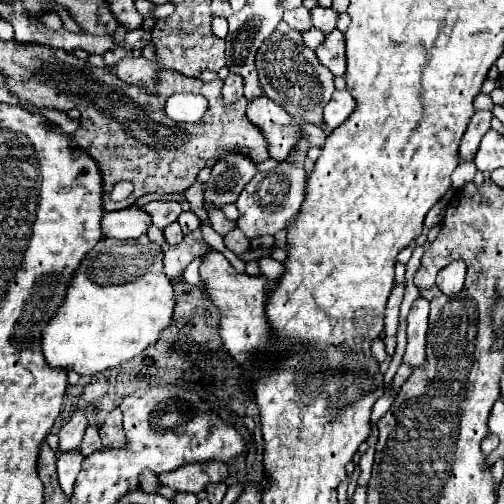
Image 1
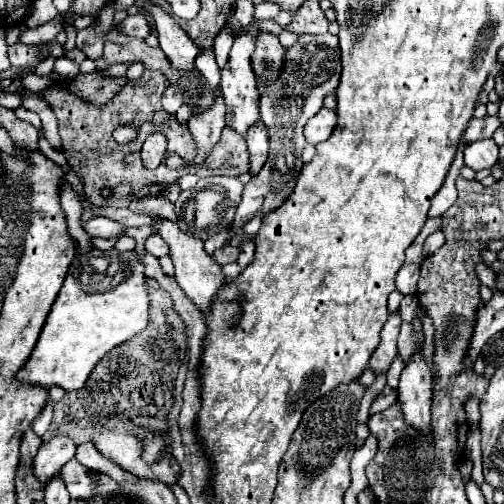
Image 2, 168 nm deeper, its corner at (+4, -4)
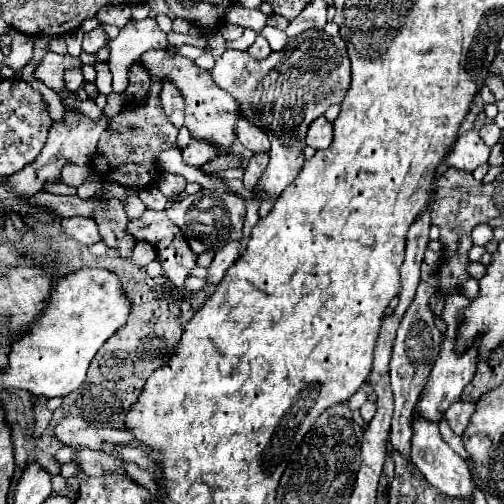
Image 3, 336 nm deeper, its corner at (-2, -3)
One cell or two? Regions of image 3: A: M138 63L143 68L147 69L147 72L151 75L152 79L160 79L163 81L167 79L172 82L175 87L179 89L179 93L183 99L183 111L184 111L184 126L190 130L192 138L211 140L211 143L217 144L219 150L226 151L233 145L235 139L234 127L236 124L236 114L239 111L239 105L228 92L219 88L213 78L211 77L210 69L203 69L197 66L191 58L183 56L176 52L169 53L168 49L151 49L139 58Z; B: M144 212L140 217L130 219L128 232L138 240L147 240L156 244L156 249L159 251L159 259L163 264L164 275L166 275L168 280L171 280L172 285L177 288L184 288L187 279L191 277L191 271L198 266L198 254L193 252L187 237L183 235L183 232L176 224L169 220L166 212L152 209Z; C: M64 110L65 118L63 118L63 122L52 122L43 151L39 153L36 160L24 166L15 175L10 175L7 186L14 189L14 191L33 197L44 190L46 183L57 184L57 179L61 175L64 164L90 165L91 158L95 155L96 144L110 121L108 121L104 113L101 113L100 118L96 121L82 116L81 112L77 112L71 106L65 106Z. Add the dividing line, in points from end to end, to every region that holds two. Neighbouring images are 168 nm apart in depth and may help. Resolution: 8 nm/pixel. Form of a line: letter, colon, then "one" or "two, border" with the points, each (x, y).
A: one
B: one
C: one

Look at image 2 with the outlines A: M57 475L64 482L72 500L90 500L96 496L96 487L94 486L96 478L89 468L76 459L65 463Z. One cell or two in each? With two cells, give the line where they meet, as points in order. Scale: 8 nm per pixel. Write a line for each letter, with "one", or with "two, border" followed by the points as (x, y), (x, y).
A: one

